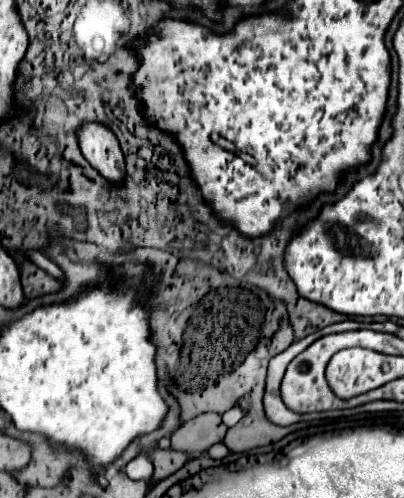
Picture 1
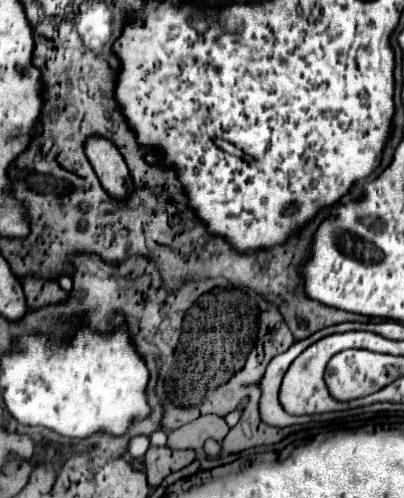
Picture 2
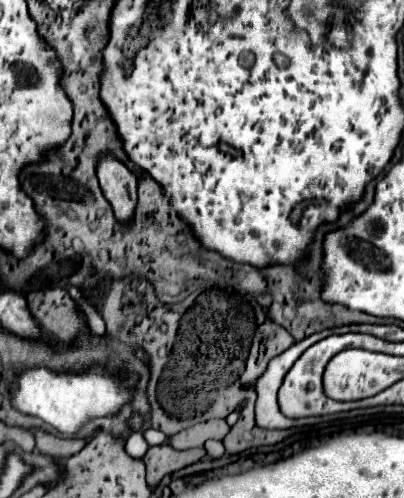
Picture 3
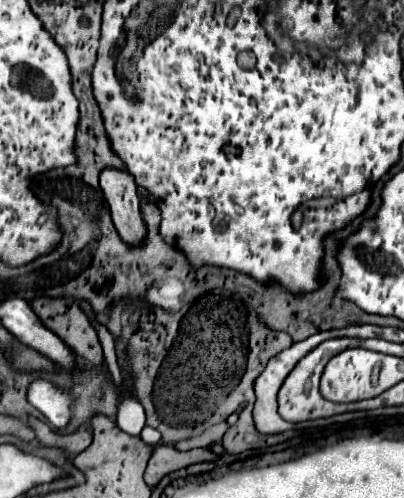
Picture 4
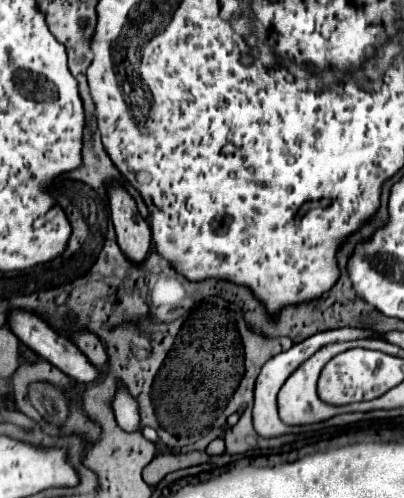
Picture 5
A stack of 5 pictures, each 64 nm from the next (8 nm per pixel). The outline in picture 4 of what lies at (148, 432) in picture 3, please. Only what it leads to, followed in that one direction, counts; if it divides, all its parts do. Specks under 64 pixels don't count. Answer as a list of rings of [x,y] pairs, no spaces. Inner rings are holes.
[[[144,426],[144,430],[140,432],[140,438],[142,438],[142,442],[144,442],[144,444],[148,444],[148,446],[156,446],[156,444],[160,444],[160,442],[162,442],[160,432],[158,432],[158,430],[154,430],[154,428],[150,428],[150,426]]]

